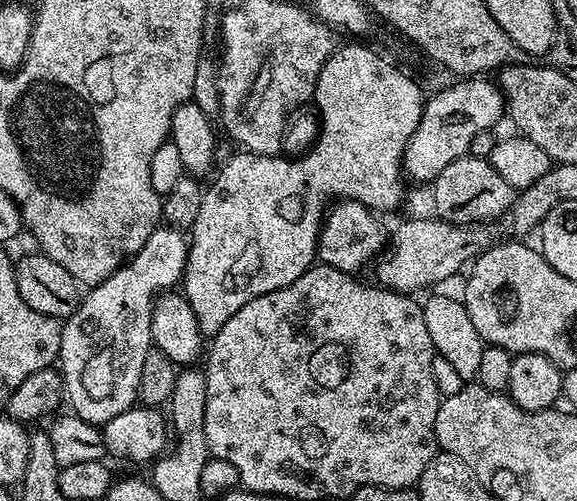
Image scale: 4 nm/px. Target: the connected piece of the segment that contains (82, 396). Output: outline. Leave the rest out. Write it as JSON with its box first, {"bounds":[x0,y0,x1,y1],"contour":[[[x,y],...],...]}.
{"bounds":[57,227,188,422],"contour":[[[159,227],[148,243],[104,283],[93,286],[78,302],[78,310],[65,318],[57,364],[65,400],[80,419],[93,422],[94,413],[113,415],[135,408],[139,400],[144,355],[152,348],[150,324],[156,295],[173,290],[186,270],[188,237],[181,229]]]}

